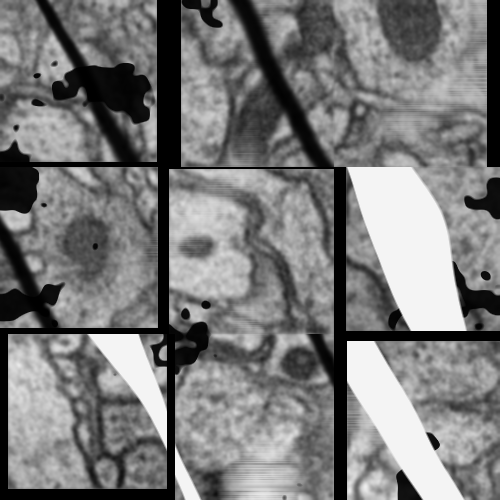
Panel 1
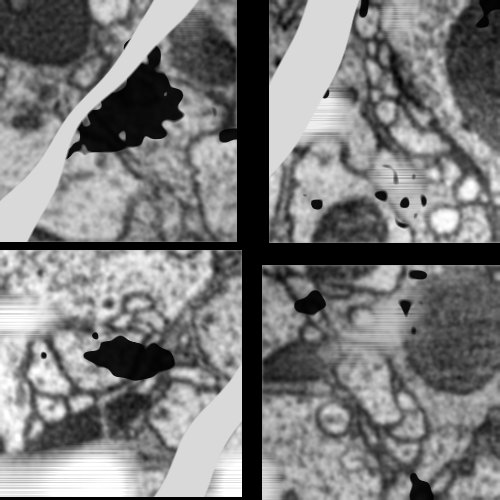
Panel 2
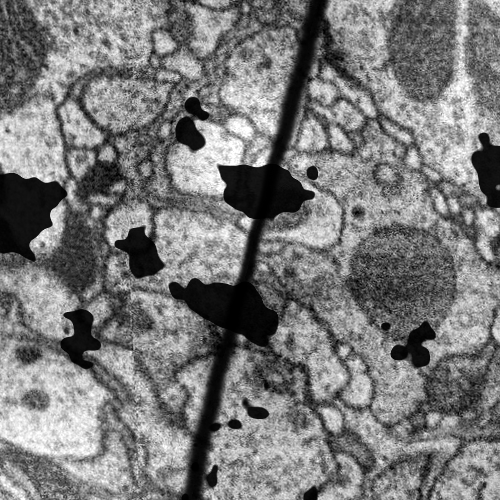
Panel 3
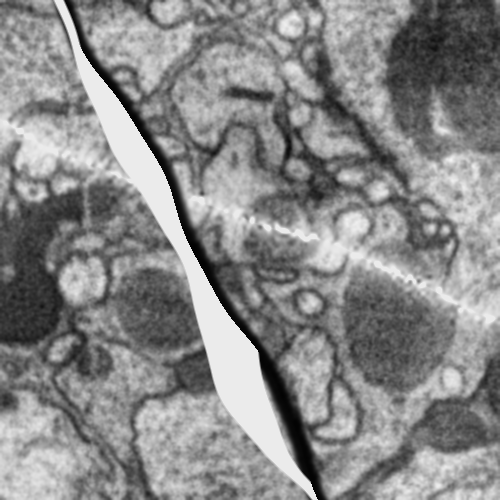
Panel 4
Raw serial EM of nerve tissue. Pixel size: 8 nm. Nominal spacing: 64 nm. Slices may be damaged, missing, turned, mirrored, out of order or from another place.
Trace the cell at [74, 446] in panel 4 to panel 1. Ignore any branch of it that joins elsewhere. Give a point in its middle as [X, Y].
[193, 243]

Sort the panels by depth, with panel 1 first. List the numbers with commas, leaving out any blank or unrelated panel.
1, 3, 2, 4

